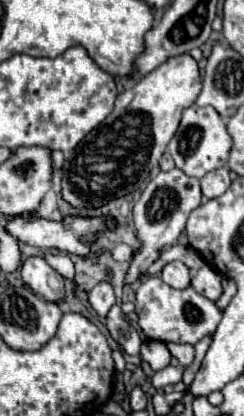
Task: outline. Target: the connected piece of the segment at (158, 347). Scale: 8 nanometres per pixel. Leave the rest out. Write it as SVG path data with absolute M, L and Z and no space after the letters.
M146 340L142 344L140 354L142 354L142 360L152 366L152 370L161 370L167 367L172 357L164 342L154 342L154 340Z

